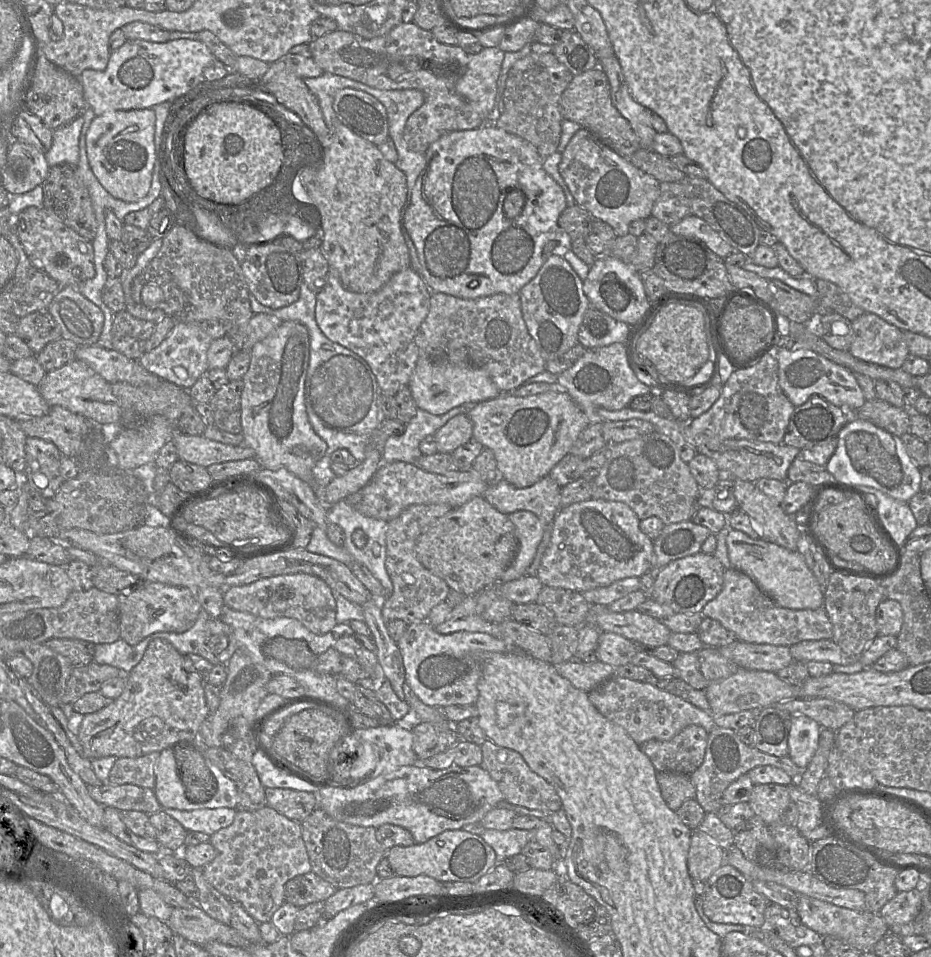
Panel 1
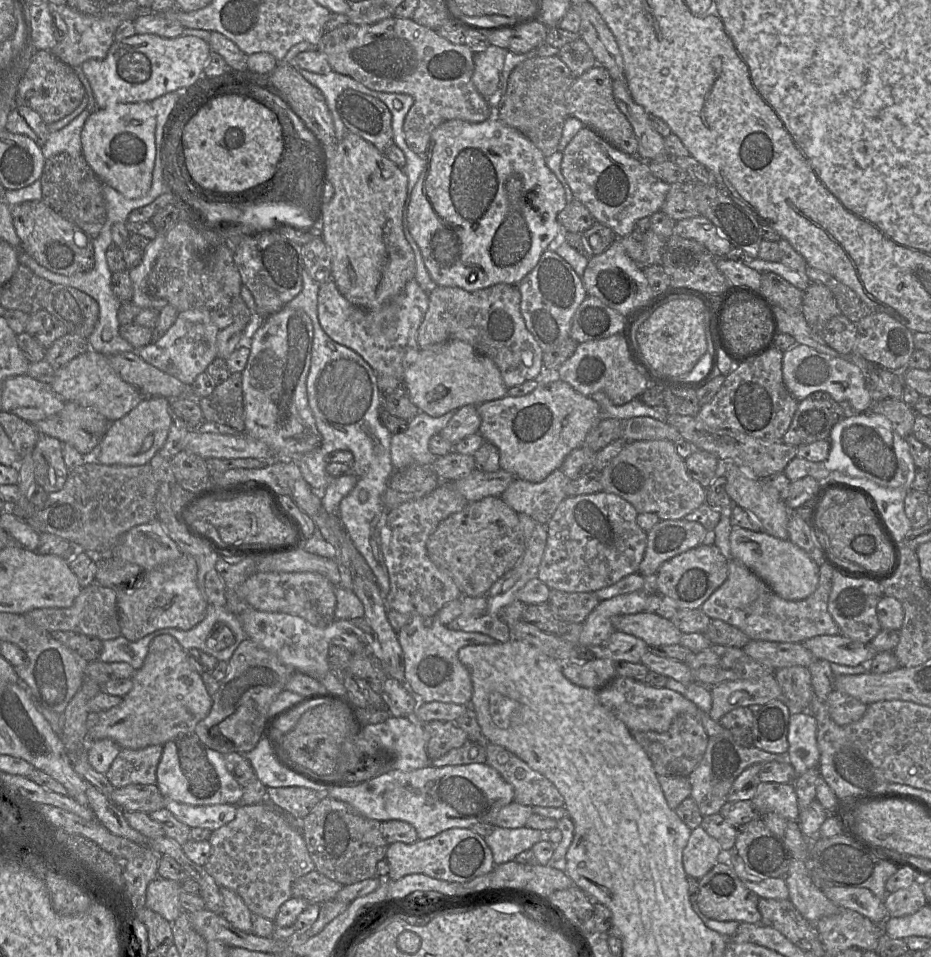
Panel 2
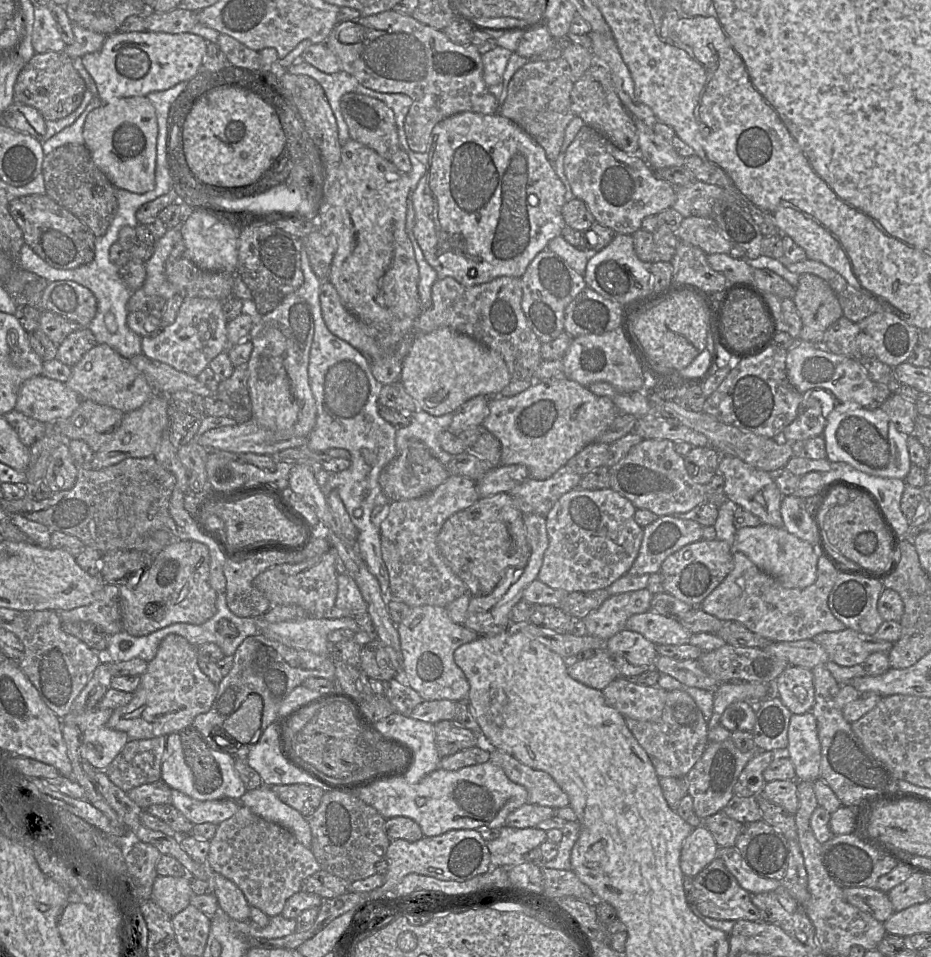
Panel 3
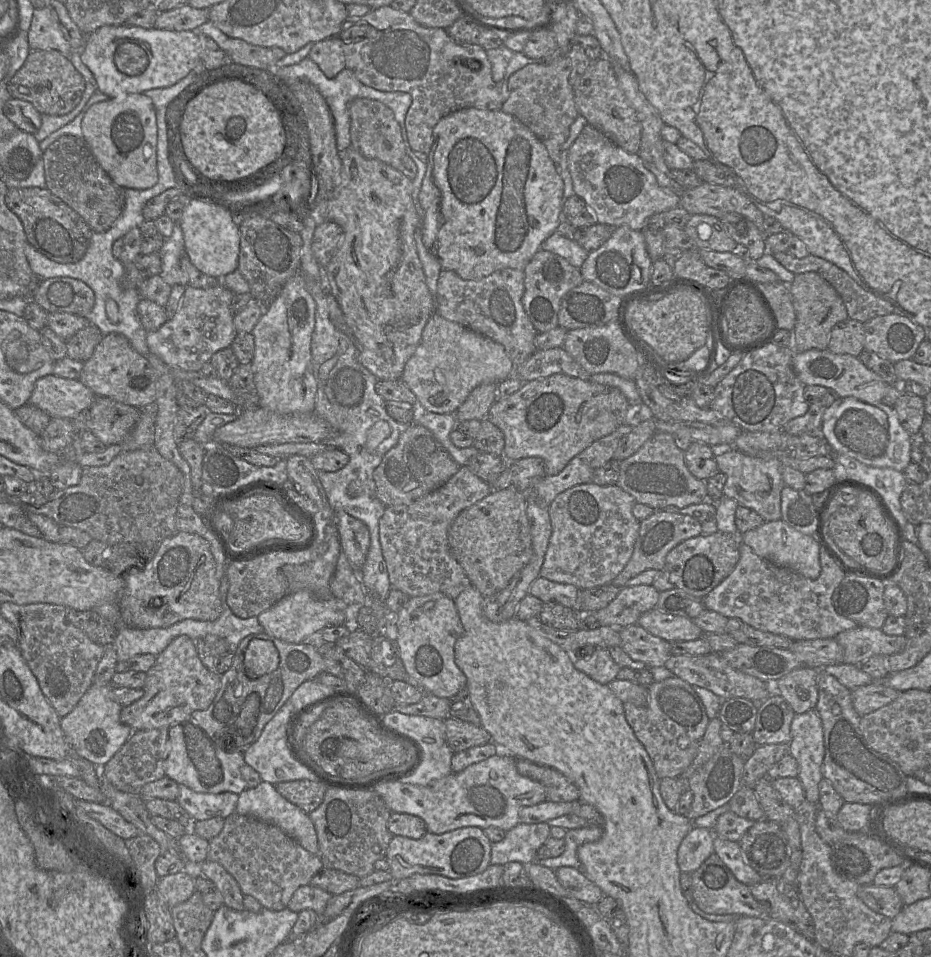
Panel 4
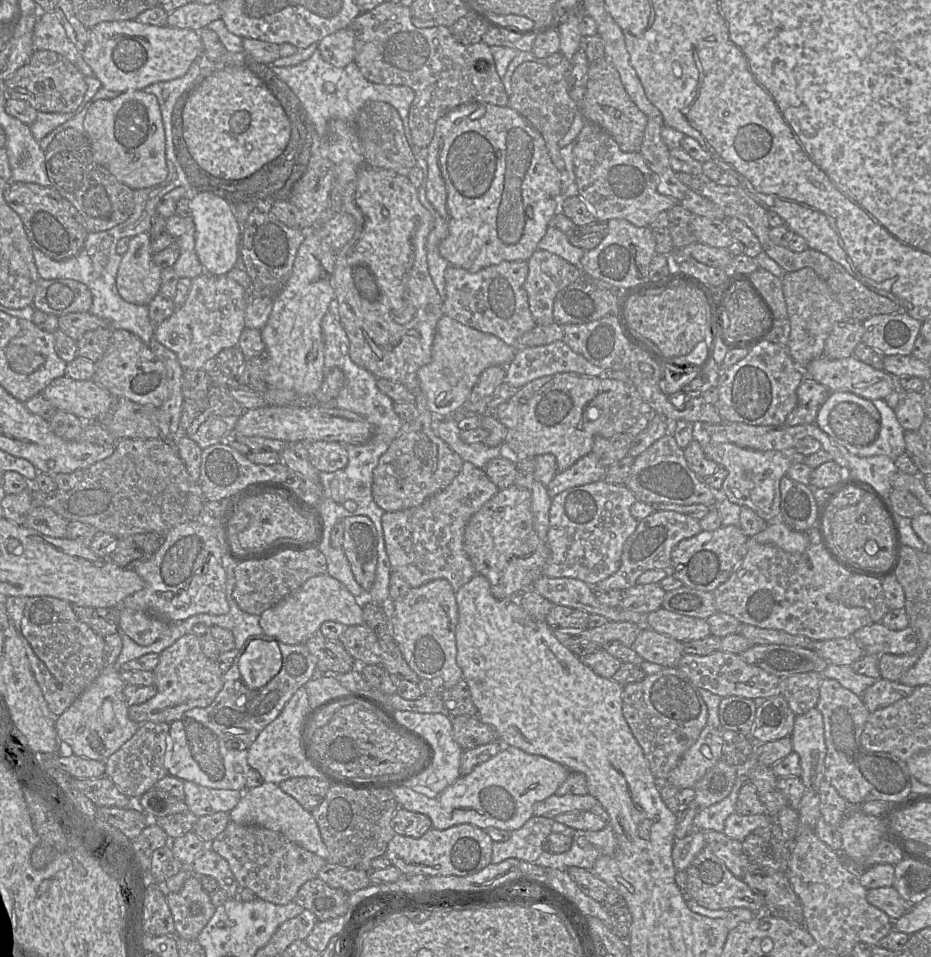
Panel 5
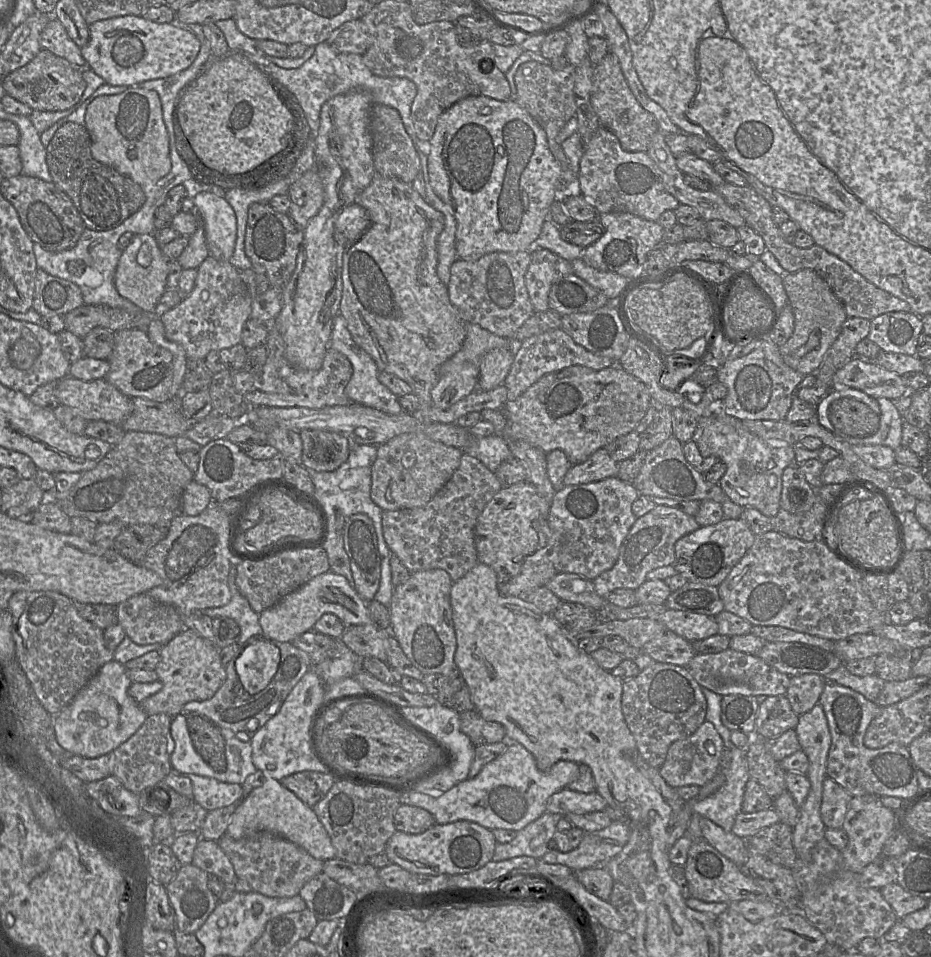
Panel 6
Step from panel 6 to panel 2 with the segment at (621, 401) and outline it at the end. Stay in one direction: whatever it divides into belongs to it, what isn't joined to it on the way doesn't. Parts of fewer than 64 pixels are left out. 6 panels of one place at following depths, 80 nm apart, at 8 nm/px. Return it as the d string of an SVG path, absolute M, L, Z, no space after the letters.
M560 379L541 382L529 394L520 397L506 395L503 398L477 406L481 425L480 435L495 445L500 453L500 469L511 473L515 479L540 483L553 471L559 469L567 455L583 446L587 434L602 420L599 404L590 396L577 392L570 384Z

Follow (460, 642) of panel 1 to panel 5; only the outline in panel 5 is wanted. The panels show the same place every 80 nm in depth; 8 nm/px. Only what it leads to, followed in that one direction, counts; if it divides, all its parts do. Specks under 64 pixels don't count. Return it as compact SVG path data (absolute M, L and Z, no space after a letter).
M446 579L411 588L401 600L394 602L391 628L406 662L420 678L442 679L444 689L455 686L463 679L462 670L456 663L457 623L455 592Z

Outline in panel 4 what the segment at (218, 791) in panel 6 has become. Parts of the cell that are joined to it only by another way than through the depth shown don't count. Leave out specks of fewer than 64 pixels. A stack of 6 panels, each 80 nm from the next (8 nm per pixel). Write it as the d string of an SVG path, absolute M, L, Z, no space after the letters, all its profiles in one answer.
M180 784L177 802L194 821L204 821L214 817L228 818L235 812L238 799L239 795L232 792L199 793Z

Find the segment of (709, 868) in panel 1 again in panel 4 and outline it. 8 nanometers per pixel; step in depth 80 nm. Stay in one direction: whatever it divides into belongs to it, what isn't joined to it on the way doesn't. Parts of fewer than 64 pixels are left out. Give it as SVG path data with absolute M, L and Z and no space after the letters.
M693 827L681 842L677 863L681 872L691 874L714 853L714 831Z

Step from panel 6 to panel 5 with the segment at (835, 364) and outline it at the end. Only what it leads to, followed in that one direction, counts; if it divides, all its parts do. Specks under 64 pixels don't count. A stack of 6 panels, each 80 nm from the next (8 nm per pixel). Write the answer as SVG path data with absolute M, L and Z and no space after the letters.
M846 318L836 324L830 333L823 350L823 356L842 359L853 355L855 347L862 342L864 324L855 318Z

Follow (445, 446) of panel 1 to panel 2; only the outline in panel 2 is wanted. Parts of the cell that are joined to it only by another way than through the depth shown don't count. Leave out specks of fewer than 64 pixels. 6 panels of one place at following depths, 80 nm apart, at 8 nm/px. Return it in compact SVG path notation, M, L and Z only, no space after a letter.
M466 405L456 410L454 416L438 434L448 442L456 444L463 438L479 432L480 425L481 418L477 406Z

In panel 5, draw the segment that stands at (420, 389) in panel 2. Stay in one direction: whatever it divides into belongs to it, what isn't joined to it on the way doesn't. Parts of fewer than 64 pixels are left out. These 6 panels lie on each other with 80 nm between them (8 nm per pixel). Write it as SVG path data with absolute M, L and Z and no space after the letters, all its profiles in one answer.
M446 315L436 325L431 361L420 367L418 379L429 410L435 416L450 417L462 409L482 372L491 366L507 367L517 349L495 335L466 326Z

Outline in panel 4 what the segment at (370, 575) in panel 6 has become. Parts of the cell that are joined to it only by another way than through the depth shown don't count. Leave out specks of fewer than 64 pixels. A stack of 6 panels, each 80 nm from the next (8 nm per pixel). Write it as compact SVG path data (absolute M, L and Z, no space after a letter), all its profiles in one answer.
M335 511L341 551L352 568L360 571L365 563L371 539L368 527L345 511Z

